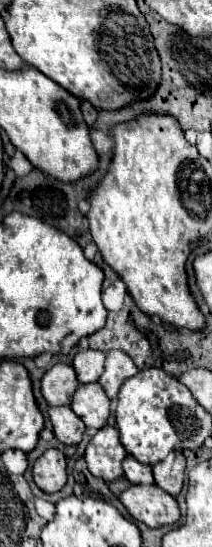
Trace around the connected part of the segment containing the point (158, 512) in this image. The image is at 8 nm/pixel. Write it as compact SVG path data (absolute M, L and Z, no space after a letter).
M130 485L118 499L136 521L142 521L152 529L180 519L176 499L156 485Z

